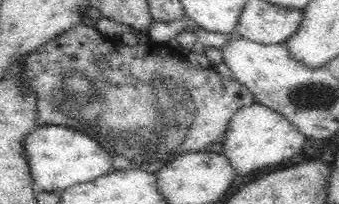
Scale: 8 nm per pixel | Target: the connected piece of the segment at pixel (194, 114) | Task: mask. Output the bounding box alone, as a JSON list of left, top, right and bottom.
[16,23,254,172]

